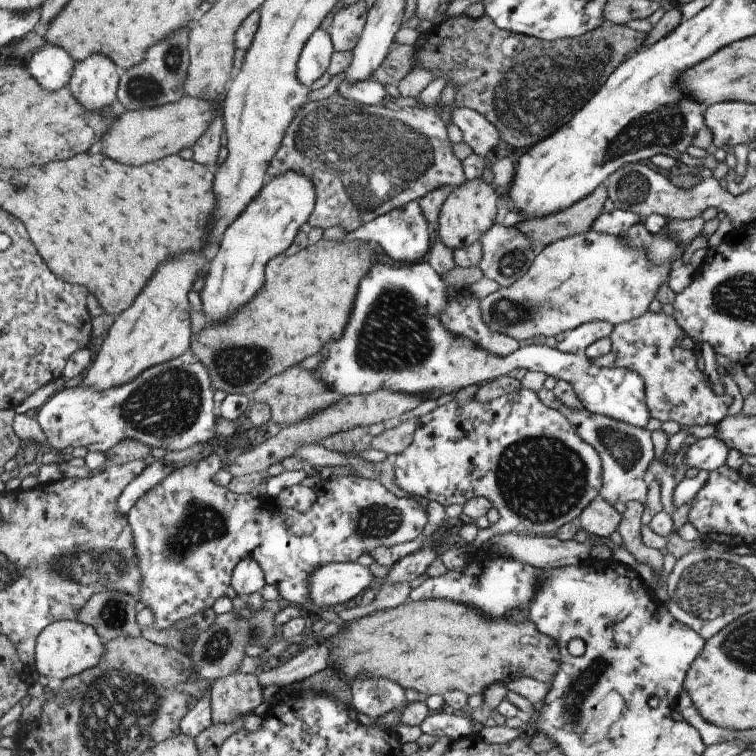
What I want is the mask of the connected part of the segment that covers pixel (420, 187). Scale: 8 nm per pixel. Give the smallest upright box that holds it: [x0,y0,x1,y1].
[269,77,468,229]

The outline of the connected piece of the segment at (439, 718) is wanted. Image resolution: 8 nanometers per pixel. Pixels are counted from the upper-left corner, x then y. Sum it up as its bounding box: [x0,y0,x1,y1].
[421,710,474,742]

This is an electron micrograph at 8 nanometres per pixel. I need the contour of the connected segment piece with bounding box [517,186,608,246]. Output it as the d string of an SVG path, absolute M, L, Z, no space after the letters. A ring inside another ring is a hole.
M606 186L597 188L590 196L585 196L572 208L540 218L528 218L517 224L517 227L529 236L534 246L558 242L568 237L578 236L592 227L592 222L604 210L608 198Z

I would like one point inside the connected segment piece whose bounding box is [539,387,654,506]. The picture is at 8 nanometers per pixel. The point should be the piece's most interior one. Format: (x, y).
(626, 451)

